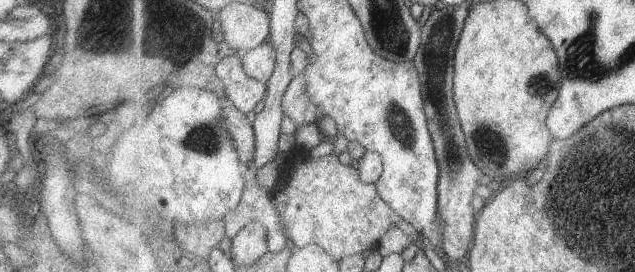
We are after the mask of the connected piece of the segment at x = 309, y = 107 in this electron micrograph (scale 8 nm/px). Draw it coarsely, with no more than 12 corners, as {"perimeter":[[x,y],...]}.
{"perimeter":[[300,74],[284,94],[284,116],[298,127],[317,122],[318,106]]}

